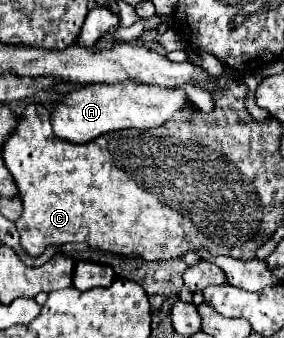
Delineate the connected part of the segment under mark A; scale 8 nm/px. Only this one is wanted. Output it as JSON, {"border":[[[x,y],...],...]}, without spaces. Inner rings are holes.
{"border":[[[96,83],[84,85],[84,89],[72,91],[64,97],[62,103],[52,111],[54,133],[72,143],[88,143],[98,135],[120,129],[156,129],[162,123],[170,121],[176,111],[184,111],[190,105],[190,99],[182,89],[164,89],[152,85],[136,85],[136,83]]]}

